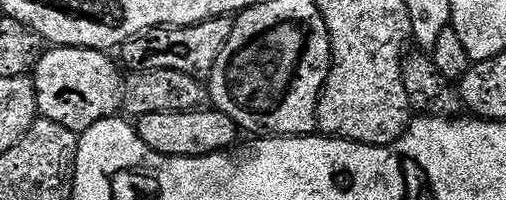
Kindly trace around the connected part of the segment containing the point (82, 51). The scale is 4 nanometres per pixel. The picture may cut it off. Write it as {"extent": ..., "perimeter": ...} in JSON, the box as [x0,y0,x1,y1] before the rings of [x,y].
{"extent":[31,47,126,133],"perimeter":[[[91,47],[48,48],[31,77],[35,85],[38,114],[76,133],[87,131],[102,119],[114,118],[124,104],[126,88],[123,73],[109,56]]]}

